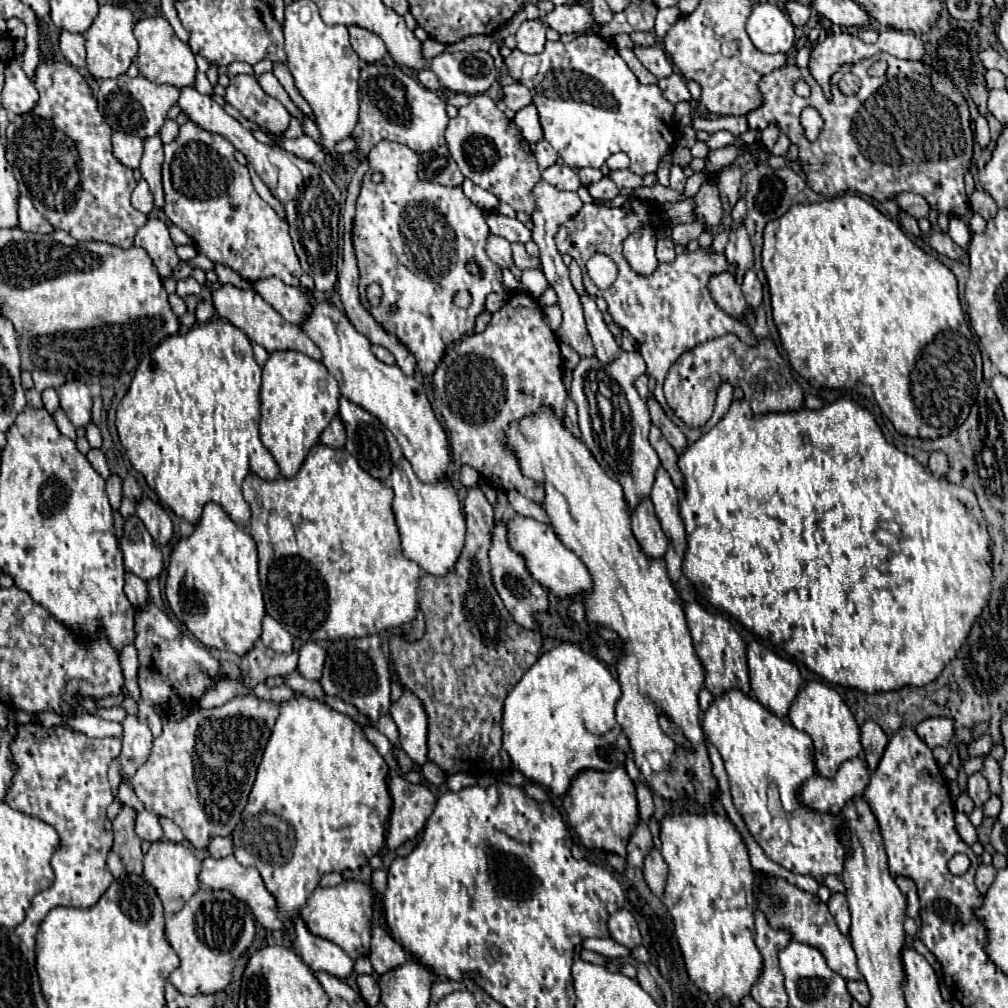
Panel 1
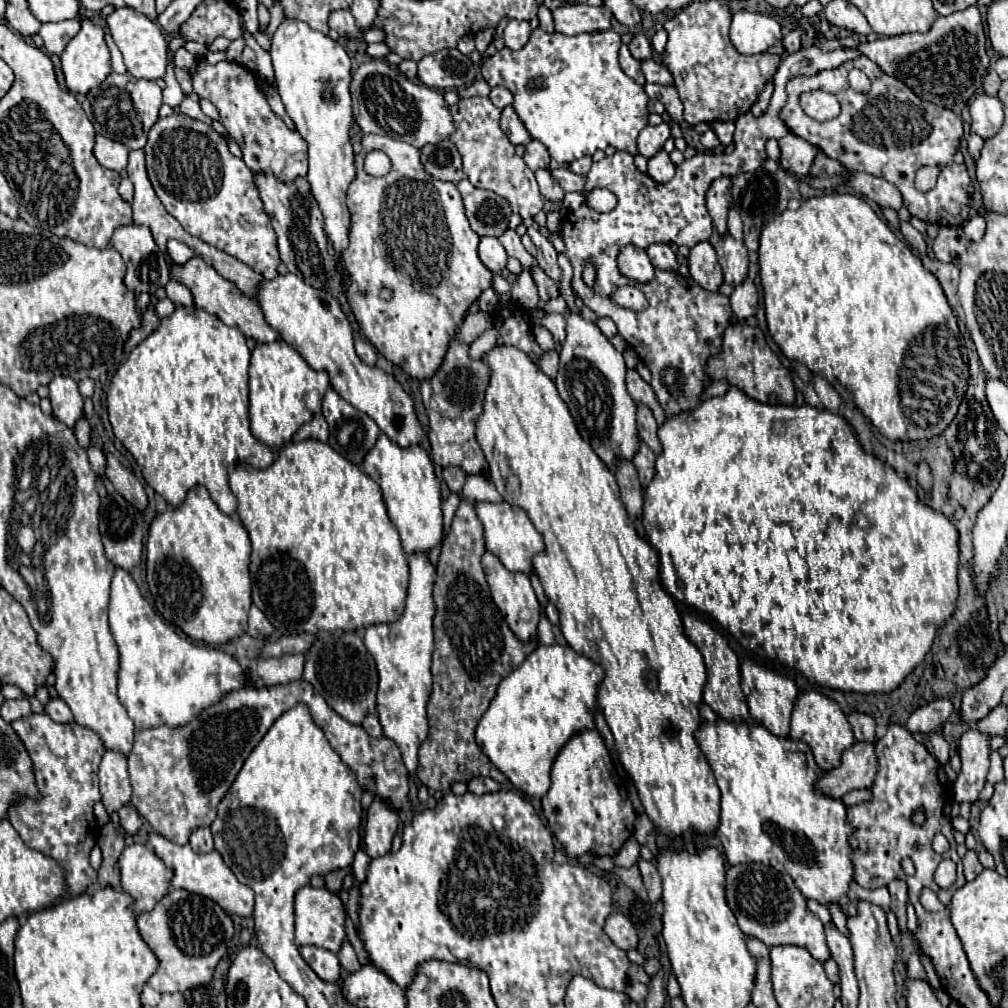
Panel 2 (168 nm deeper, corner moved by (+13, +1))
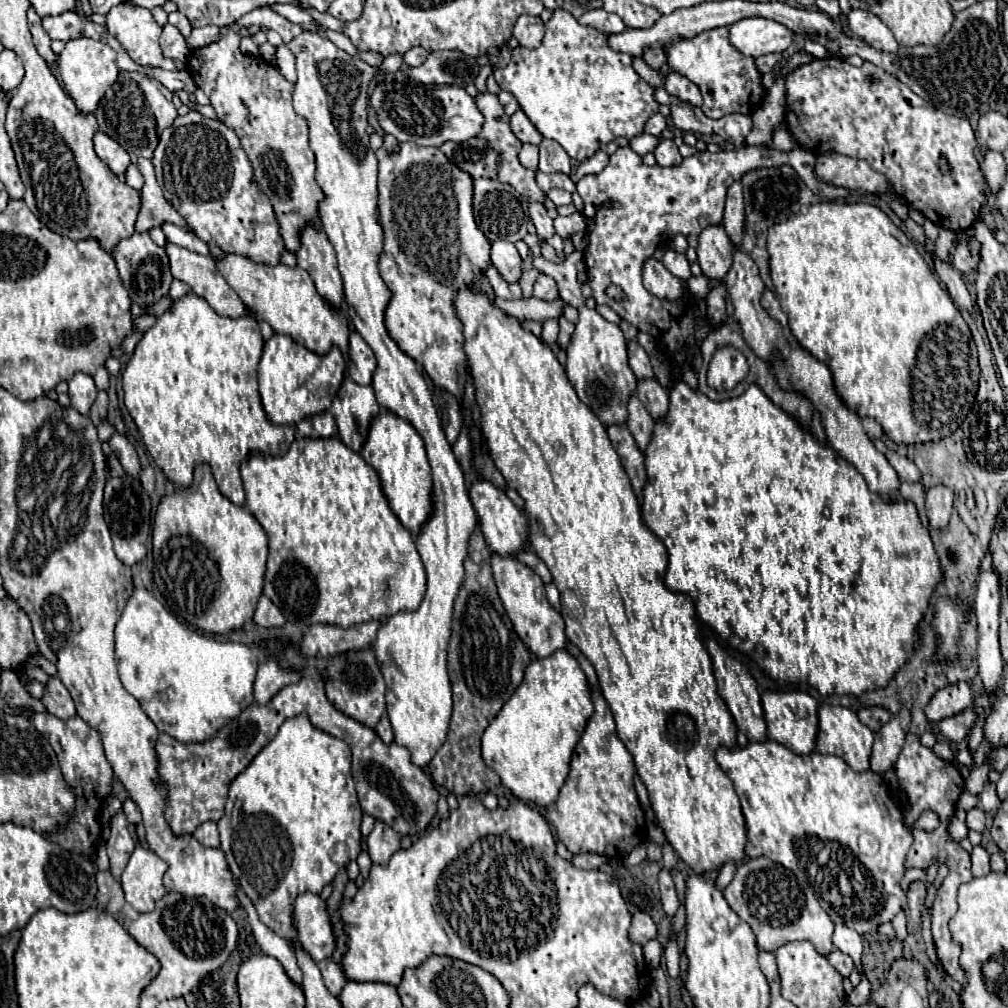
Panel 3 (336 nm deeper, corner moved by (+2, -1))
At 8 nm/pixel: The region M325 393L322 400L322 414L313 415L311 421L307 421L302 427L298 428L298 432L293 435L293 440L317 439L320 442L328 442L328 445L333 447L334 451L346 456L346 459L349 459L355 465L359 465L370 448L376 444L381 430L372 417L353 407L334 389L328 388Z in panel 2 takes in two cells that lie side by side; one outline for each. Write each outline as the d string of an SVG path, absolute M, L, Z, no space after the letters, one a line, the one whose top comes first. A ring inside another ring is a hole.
M328 388L325 393L321 410L329 427L328 445L333 447L334 451L340 453L340 455L346 456L346 459L349 459L355 465L359 465L370 448L376 444L381 430L372 417L353 407L334 389Z
M323 414L313 415L311 421L304 423L298 428L298 432L293 435L294 441L303 441L306 439L317 439L320 442L327 442L329 439L329 427Z

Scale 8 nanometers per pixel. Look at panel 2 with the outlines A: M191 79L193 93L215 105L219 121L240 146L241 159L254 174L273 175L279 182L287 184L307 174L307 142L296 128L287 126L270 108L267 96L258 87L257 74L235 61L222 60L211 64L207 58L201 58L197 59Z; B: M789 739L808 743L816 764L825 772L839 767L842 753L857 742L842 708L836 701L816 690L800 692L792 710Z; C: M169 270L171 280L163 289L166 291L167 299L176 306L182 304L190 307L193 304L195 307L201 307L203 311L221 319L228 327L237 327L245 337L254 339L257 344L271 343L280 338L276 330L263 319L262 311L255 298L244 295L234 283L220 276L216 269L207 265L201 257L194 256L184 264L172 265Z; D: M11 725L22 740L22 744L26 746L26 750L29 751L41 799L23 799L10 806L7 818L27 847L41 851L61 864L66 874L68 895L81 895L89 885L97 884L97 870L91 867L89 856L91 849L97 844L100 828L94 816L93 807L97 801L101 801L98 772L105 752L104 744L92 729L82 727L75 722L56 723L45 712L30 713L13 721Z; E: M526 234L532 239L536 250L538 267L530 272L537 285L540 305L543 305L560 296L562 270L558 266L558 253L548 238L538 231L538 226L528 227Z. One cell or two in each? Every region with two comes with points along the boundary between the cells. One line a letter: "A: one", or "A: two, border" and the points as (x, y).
A: one
B: one
C: two, border (171, 280), (180, 282), (190, 291), (193, 304)
D: one
E: two, border (538, 267), (549, 276), (559, 285)

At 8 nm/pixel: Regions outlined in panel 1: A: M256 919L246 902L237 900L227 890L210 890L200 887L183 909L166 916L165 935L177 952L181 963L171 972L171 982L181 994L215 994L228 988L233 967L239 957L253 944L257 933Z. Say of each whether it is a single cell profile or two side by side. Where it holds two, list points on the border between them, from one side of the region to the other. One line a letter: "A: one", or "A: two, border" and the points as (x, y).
A: one

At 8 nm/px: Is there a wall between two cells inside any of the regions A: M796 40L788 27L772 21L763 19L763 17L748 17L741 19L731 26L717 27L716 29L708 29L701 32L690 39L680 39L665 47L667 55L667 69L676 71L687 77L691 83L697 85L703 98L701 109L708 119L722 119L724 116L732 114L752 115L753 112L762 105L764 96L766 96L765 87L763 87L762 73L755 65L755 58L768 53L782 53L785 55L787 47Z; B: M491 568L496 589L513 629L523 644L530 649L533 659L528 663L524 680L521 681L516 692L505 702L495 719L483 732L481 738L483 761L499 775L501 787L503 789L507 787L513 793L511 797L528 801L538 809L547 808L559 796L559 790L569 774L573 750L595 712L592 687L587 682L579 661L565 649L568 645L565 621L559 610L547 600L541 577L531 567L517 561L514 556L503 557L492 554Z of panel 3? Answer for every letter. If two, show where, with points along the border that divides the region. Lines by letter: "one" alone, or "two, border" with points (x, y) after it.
A: two, border (728, 26), (730, 43), (746, 56), (754, 58)
B: two, border (564, 649), (559, 648), (553, 654), (544, 658), (533, 657)

